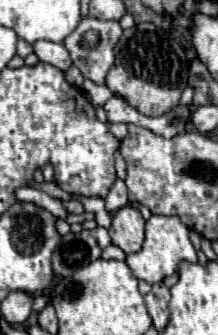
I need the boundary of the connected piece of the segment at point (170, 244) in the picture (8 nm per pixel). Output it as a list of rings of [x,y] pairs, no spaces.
[[[153,215],[147,221],[147,229],[145,229],[145,243],[141,247],[141,251],[127,255],[125,263],[129,265],[129,269],[133,271],[133,275],[149,285],[163,281],[165,277],[177,273],[177,265],[181,261],[189,261],[189,263],[197,263],[197,253],[189,241],[189,229],[179,221],[179,217],[163,217],[163,215]]]

